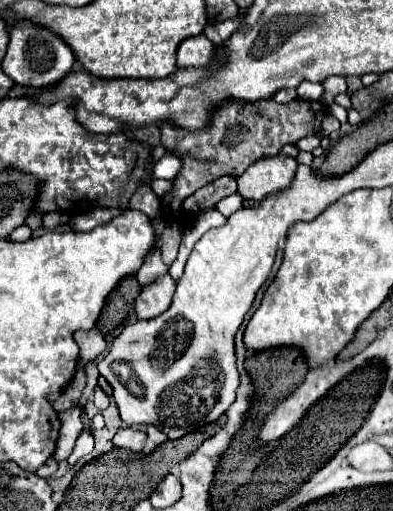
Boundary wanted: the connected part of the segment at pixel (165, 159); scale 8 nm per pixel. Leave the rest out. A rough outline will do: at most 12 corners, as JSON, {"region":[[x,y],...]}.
{"region":[[167,151],[155,165],[155,177],[175,179],[181,157]]}

